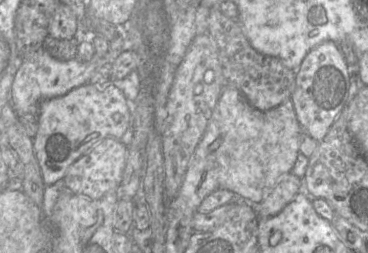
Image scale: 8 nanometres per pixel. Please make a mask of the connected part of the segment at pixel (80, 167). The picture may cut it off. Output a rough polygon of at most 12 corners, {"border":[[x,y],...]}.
{"border":[[102,139],[69,167],[64,185],[93,200],[119,187],[123,140]]}

